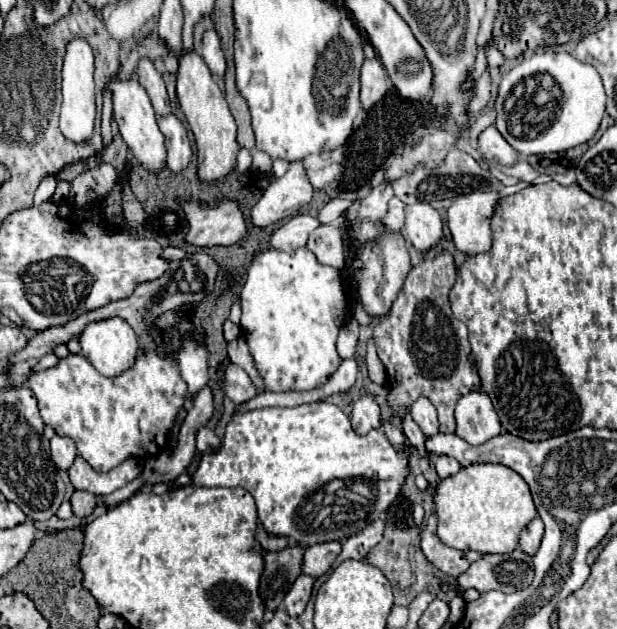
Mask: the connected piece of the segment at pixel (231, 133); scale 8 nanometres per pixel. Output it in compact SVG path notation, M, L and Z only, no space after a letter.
M184 51L178 57L176 95L198 145L198 177L208 183L218 181L236 167L236 153L240 149L236 143L236 123L230 115L224 93L214 83L206 61L196 51Z

